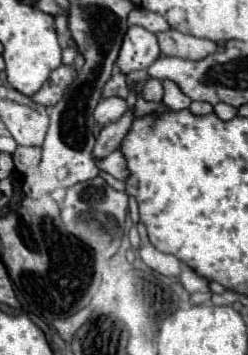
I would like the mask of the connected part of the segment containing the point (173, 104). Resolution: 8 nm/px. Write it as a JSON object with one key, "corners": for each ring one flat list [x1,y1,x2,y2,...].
{"corners":[[163,80,163,86,165,86,165,96,163,96,163,102,169,110,181,110,181,108,189,108,191,104,191,98,185,96,181,92,181,88,173,82,173,80]]}

